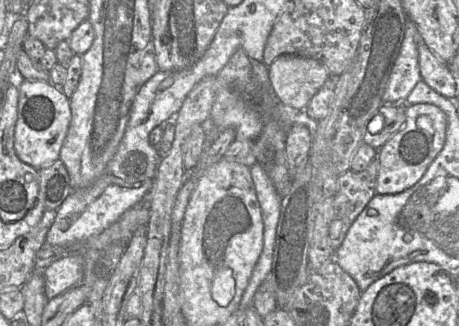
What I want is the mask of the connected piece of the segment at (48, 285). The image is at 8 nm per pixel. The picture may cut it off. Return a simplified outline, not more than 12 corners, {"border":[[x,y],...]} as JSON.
{"border":[[69,255],[43,270],[51,300],[83,284],[83,255]]}

